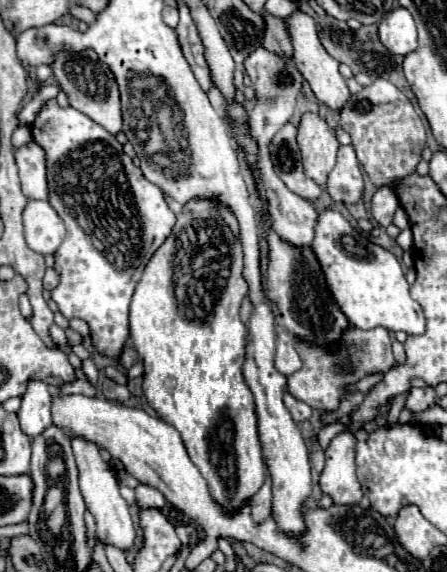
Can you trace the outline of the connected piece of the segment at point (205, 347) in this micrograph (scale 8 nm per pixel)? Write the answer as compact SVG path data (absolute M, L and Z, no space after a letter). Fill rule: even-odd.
M199 199L199 201L187 201L183 205L183 211L177 215L177 223L175 223L171 235L165 239L165 243L149 259L141 281L137 283L137 289L135 289L135 295L133 295L133 301L131 301L131 313L129 313L133 347L143 357L143 365L145 365L143 391L145 391L145 397L147 397L149 405L157 411L157 415L165 423L173 425L181 433L181 439L185 443L185 449L187 449L191 461L199 467L201 475L209 483L211 497L229 511L241 507L247 499L251 499L259 491L259 487L263 485L263 477L265 477L263 449L261 449L261 441L259 441L259 433L257 433L255 399L253 399L253 393L243 379L243 363L247 359L247 327L243 325L243 321L239 317L239 309L241 309L241 303L247 295L249 295L249 283L243 277L243 247L239 243L239 223L237 223L233 211L225 203L219 203L215 199Z

